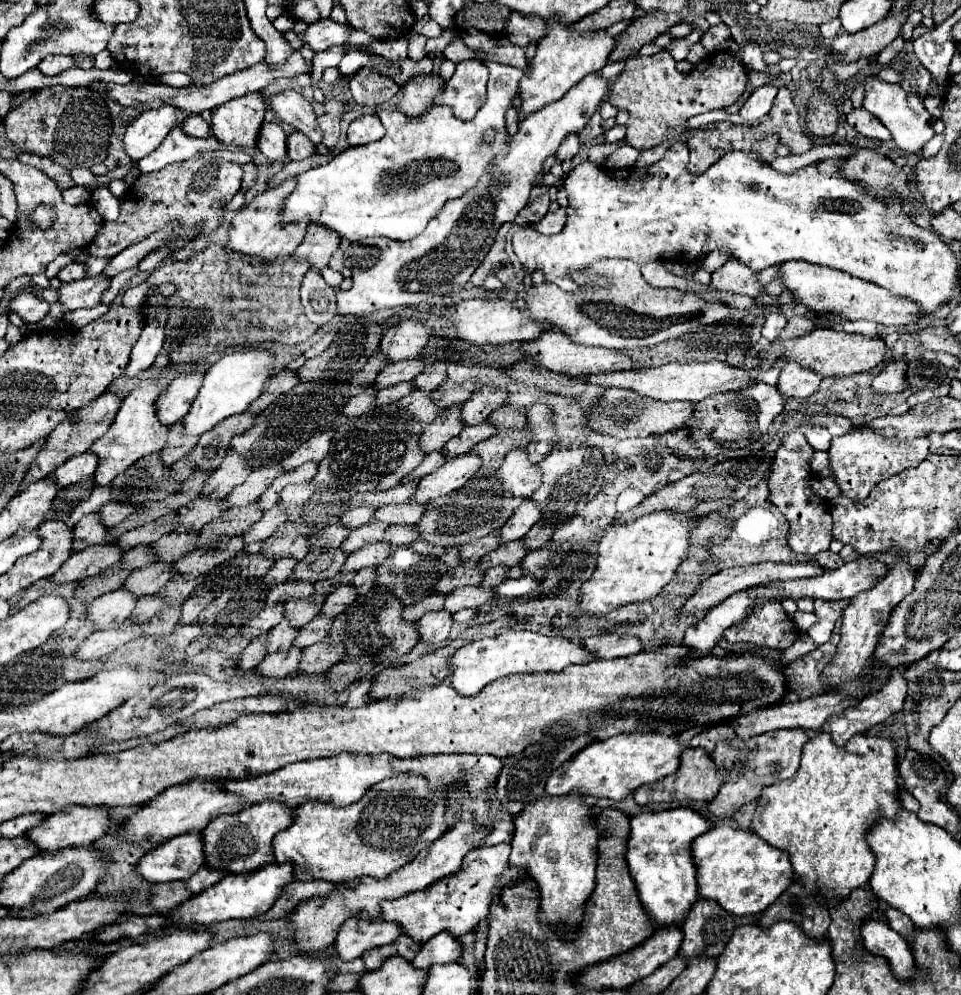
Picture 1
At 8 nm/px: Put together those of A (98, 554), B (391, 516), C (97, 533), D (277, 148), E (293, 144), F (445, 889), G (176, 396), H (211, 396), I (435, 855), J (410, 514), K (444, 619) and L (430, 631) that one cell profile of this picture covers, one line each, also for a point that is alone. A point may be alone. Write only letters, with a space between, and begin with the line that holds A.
A
B J
C
D
E
F
G
H
I
K L

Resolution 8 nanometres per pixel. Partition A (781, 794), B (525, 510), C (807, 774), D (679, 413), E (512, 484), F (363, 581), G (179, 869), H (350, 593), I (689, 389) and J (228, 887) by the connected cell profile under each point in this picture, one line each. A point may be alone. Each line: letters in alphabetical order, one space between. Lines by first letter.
A C
B
D
E
F
G
H
I
J

